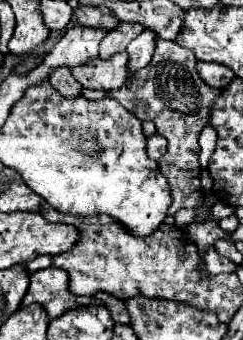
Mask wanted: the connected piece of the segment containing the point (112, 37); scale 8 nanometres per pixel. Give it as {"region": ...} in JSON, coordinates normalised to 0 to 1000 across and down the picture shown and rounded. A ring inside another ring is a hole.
{"region":[[[498,62],[465,91],[449,91],[432,103],[432,115],[416,121],[416,144],[407,144],[407,168],[416,174],[449,174],[457,162],[514,150],[514,138],[531,132],[531,121],[547,121],[597,79],[572,68],[514,68]]]}

